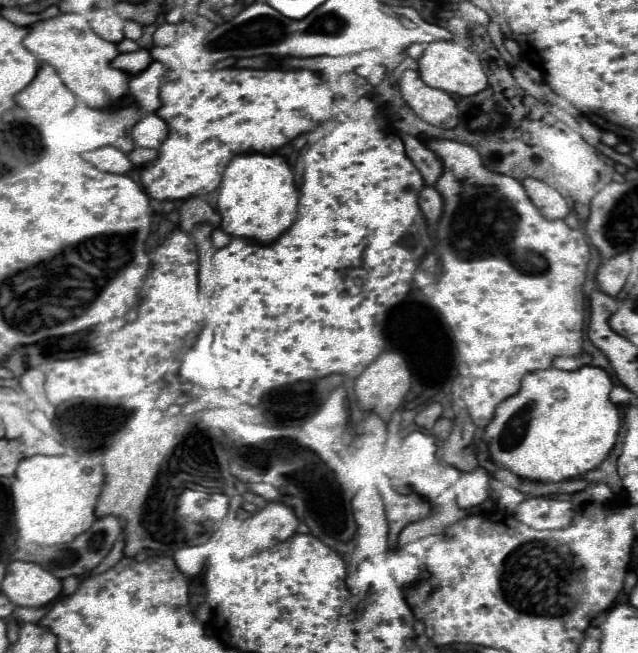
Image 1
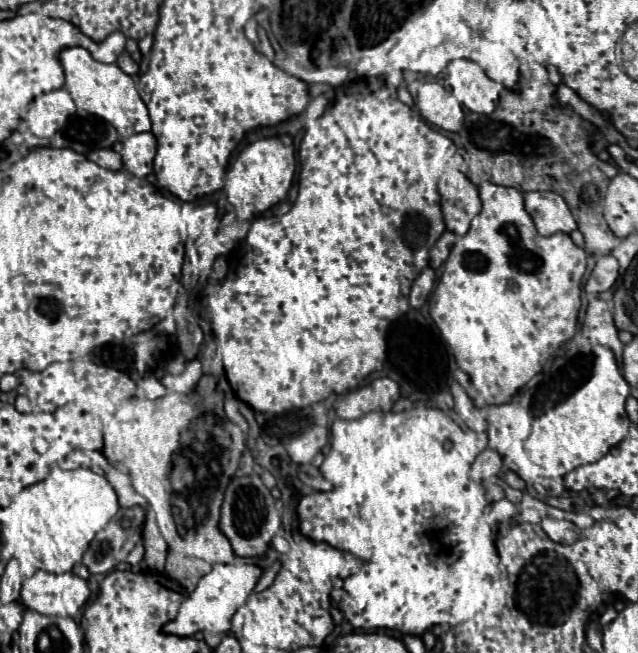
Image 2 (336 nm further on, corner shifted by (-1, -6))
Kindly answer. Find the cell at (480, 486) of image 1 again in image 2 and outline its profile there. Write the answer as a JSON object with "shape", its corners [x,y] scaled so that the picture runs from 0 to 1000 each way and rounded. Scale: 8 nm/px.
{"shape":[[[762,685],[749,700],[746,706],[740,709],[740,718],[737,718],[737,734],[746,737],[746,740],[755,740],[755,737],[765,737],[771,730],[777,730],[784,724],[784,715],[787,715],[787,700]]]}

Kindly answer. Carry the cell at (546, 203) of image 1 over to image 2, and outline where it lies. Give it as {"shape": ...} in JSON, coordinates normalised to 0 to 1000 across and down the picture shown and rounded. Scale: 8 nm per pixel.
{"shape":[[[821,296],[821,314],[846,360],[868,360],[878,354],[893,360],[900,351],[906,351],[903,335],[897,332],[887,308],[875,296]]]}

